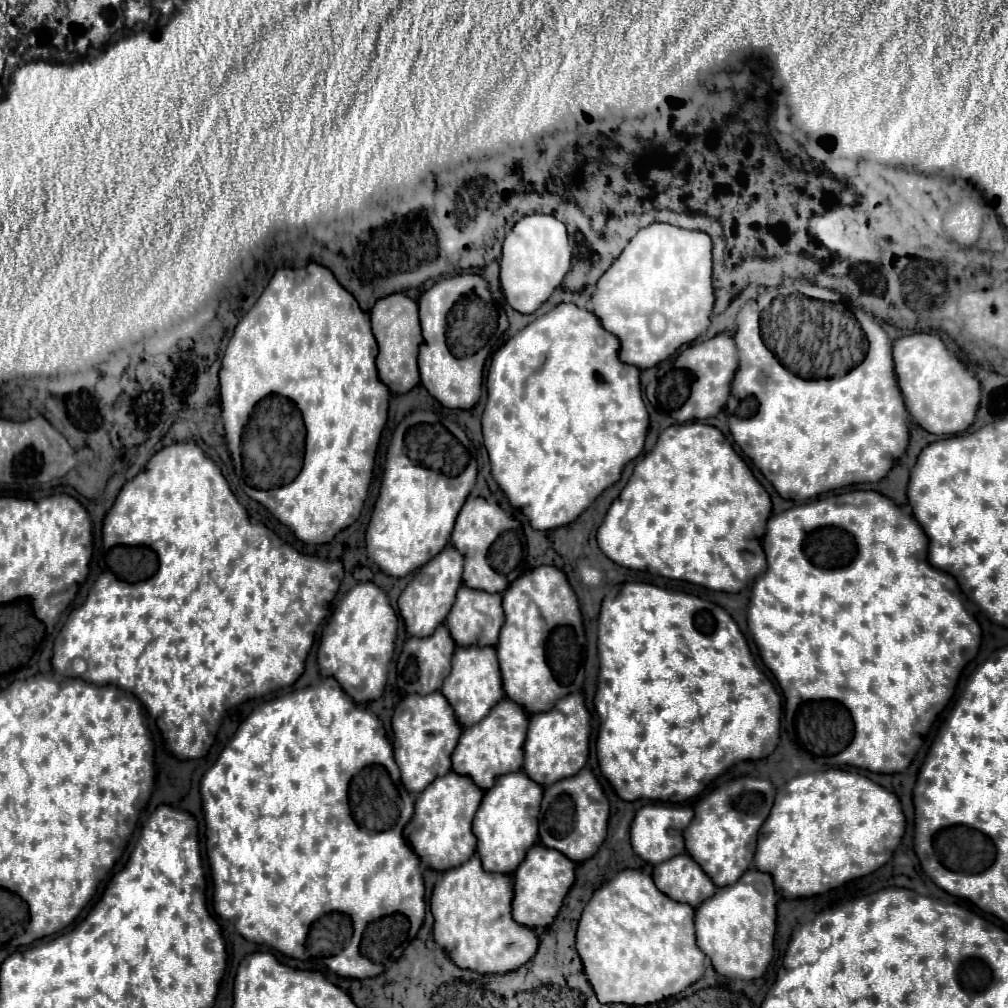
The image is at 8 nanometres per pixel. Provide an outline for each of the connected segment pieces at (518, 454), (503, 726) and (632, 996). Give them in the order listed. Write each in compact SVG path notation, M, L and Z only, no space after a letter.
M558 304L554 310L548 314L536 318L532 324L528 324L524 330L514 334L494 356L492 364L488 368L486 378L487 400L484 414L482 414L482 434L484 434L484 446L490 456L490 472L500 490L504 492L506 500L510 506L518 508L528 520L534 530L550 530L550 528L560 528L570 522L574 522L608 486L618 482L622 468L634 460L642 448L644 448L644 438L648 432L648 412L642 400L640 392L640 370L630 364L622 364L618 360L618 338L612 336L602 328L598 318L574 304Z
M508 698L500 700L484 720L462 732L450 758L452 770L460 776L470 776L482 790L492 788L498 776L504 776L506 772L518 772L522 768L522 744L526 738L526 726L526 712Z
M624 870L592 894L578 922L576 950L600 1004L648 1006L680 994L704 974L704 954L698 950L694 936L694 908L664 896L652 878L640 870Z

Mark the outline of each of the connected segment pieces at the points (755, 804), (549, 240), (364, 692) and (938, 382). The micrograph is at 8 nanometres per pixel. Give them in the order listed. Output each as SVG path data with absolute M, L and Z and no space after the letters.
M742 776L712 790L694 806L690 828L682 830L682 836L686 836L686 852L706 868L706 874L718 888L734 884L734 880L752 866L756 836L772 808L774 794L774 786L768 780Z
M530 214L530 216L520 218L514 224L514 228L506 234L504 246L502 246L500 286L506 296L506 302L520 314L536 312L550 298L550 294L560 286L562 278L566 276L566 272L570 268L570 258L572 258L572 250L568 246L568 234L560 220L556 220L554 216L546 216L546 214Z
M372 582L354 586L336 606L322 630L318 648L318 668L322 676L334 676L356 704L368 704L382 696L388 662L394 654L398 618L386 594Z
M912 334L894 342L894 372L910 416L930 434L952 436L962 434L976 416L980 402L978 380L948 352L936 334Z

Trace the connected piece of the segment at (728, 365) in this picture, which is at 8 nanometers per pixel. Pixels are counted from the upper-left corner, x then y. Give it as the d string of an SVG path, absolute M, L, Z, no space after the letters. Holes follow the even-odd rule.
M718 334L706 342L700 344L692 344L686 350L682 350L676 360L674 360L674 368L688 368L690 374L694 376L694 382L690 386L690 396L688 400L672 412L672 418L680 424L684 424L686 420L700 420L700 418L712 418L718 414L718 410L724 408L728 394L730 394L730 380L738 368L738 358L736 358L736 346L730 334ZM708 388L708 390L706 390ZM704 400L704 402L702 402ZM704 404L704 406L702 406Z

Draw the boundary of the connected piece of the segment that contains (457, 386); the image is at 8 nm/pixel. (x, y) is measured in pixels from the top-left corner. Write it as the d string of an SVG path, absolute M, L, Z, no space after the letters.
M468 274L468 276L454 276L454 278L446 278L436 282L430 290L426 290L420 300L418 300L418 308L420 308L420 326L422 326L422 338L424 342L420 344L420 352L418 352L418 368L420 368L420 380L422 386L428 390L428 394L432 398L436 398L442 406L446 408L460 408L460 410L470 410L474 408L474 404L480 398L480 390L482 390L482 372L484 372L484 362L488 358L488 352L478 352L470 358L454 358L446 346L446 314L448 310L454 306L454 302L468 294L474 292L476 296L480 296L482 300L490 300L490 292L488 292L488 284L476 276L476 274Z

